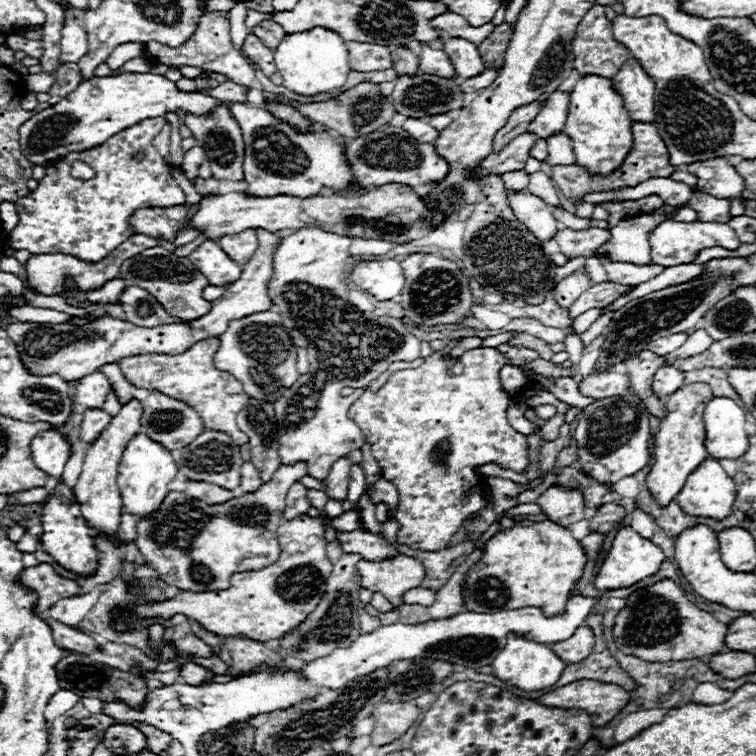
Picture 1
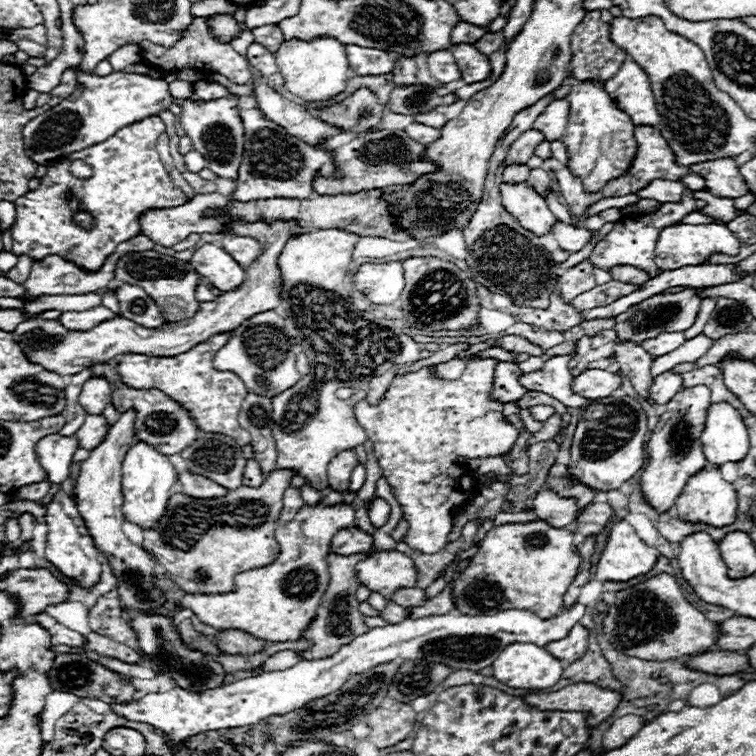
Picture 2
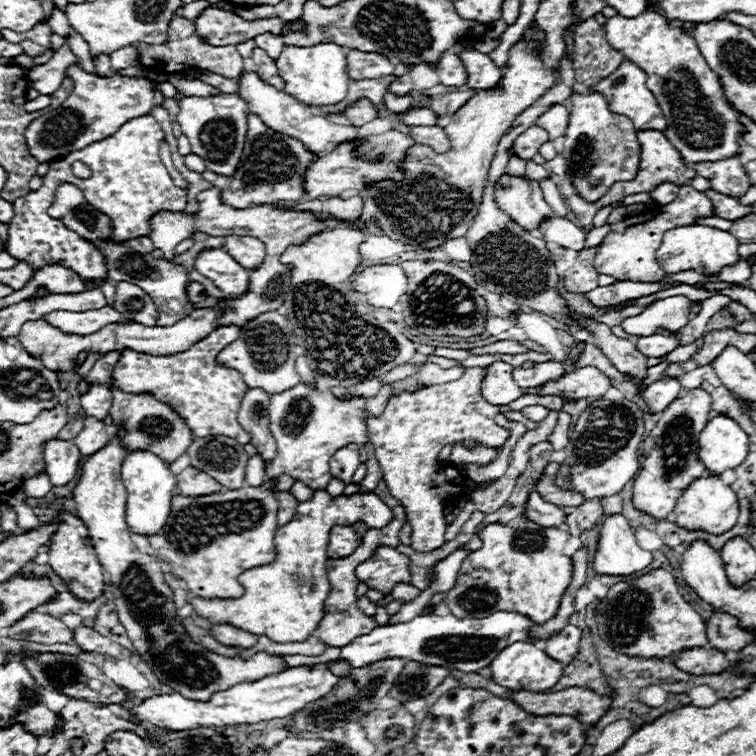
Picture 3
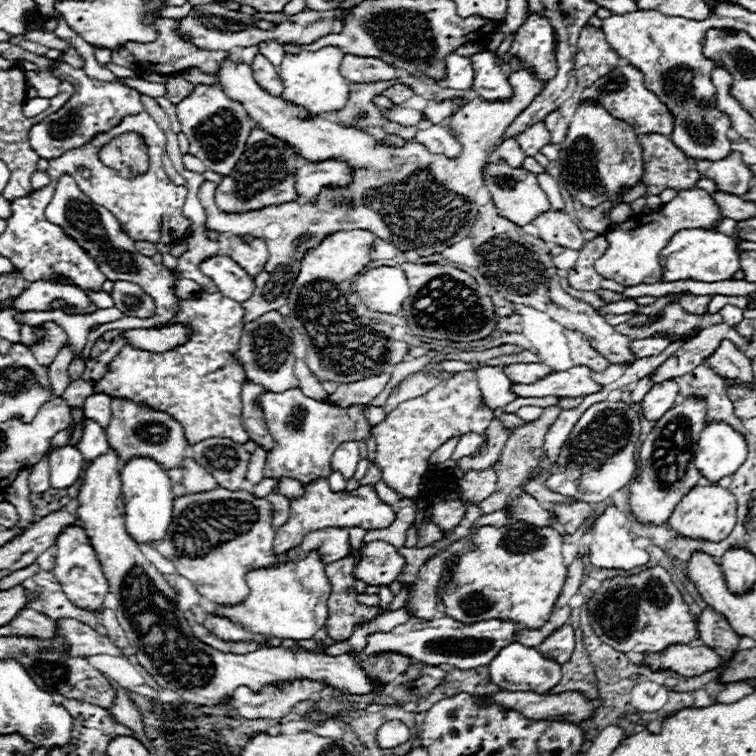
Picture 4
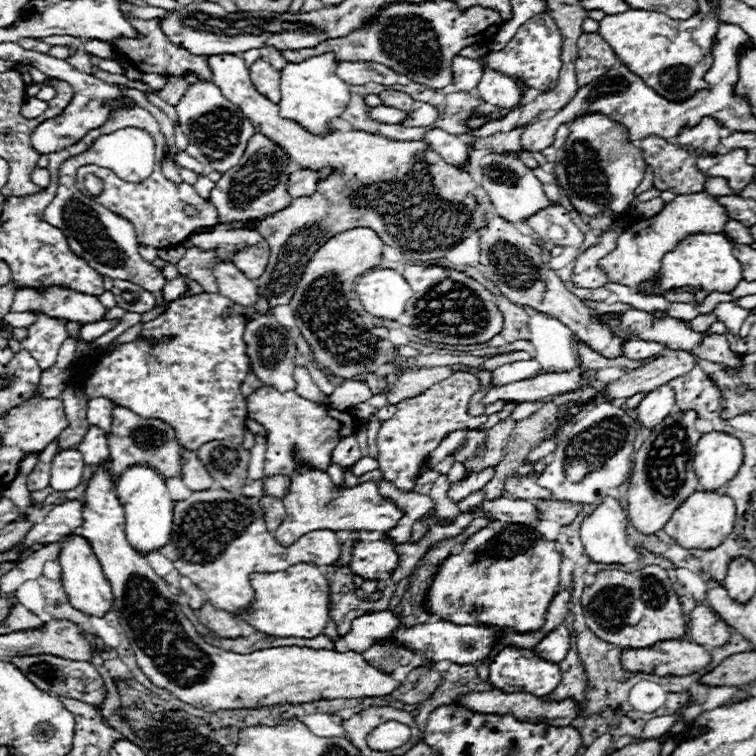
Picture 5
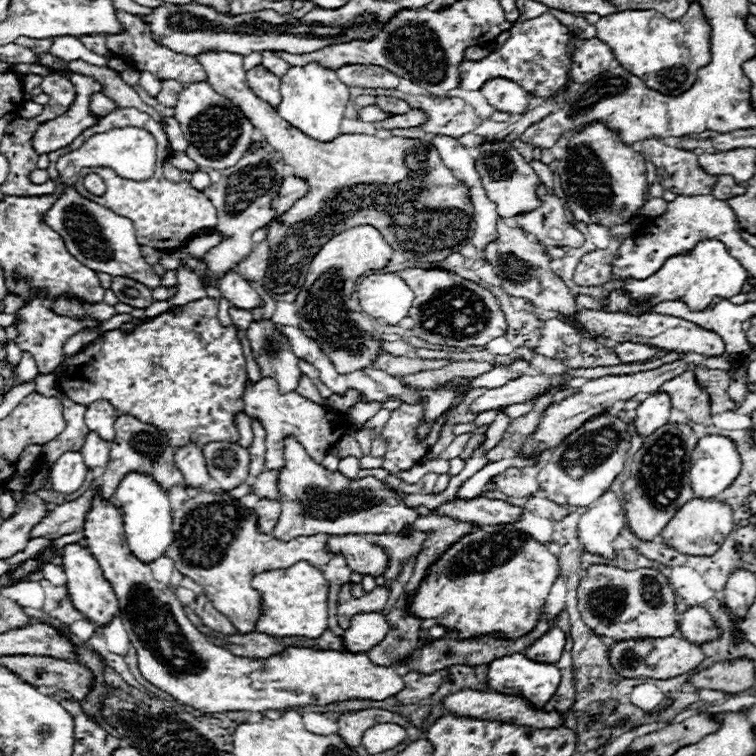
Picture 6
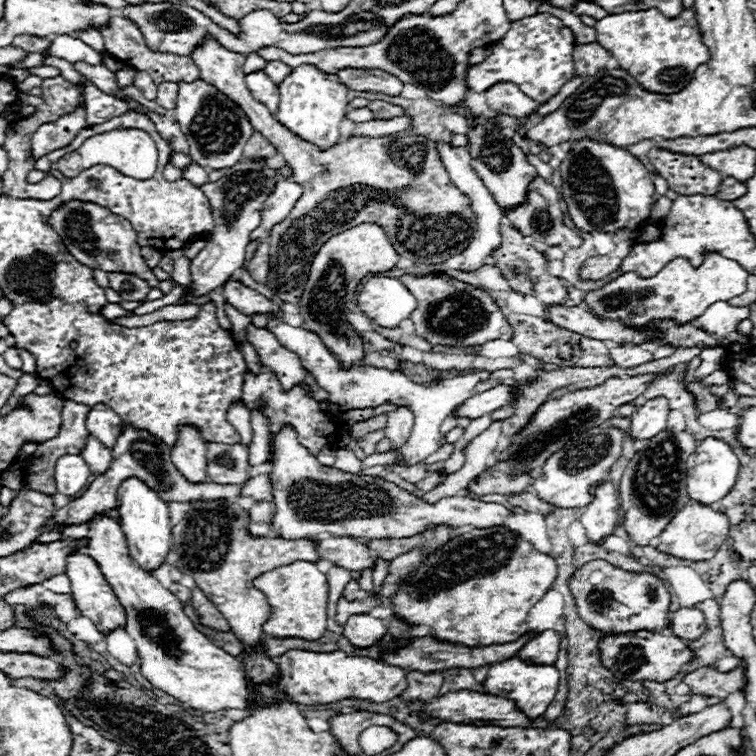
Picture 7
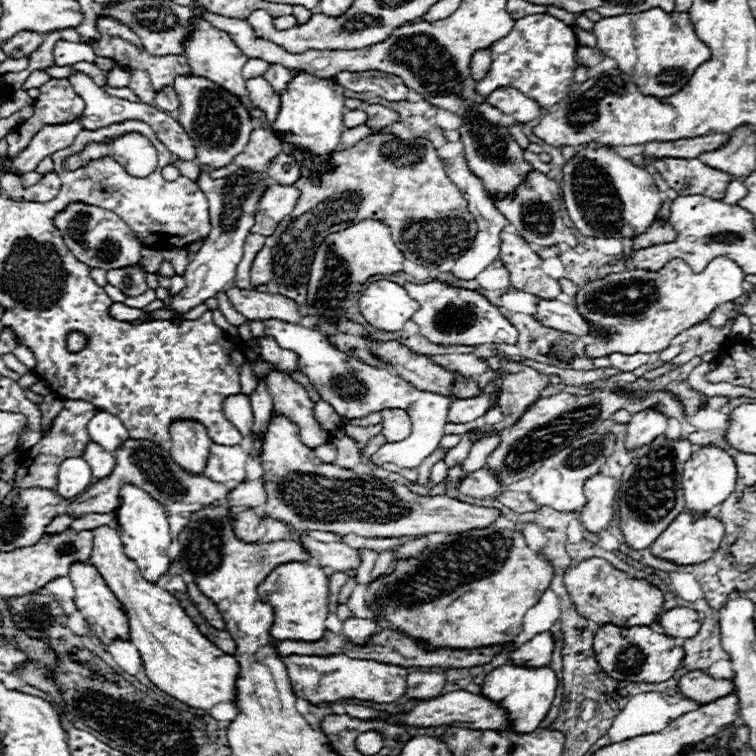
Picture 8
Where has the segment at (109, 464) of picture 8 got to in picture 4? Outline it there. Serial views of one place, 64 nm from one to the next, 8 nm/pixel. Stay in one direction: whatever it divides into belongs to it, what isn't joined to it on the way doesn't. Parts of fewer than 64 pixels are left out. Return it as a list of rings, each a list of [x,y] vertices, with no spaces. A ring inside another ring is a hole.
[[[86,420],[84,424],[84,432],[82,438],[78,440],[76,448],[82,452],[84,460],[94,460],[96,456],[100,456],[102,452],[106,452],[110,448],[108,438],[106,438],[106,428],[102,428],[98,422],[94,420]]]

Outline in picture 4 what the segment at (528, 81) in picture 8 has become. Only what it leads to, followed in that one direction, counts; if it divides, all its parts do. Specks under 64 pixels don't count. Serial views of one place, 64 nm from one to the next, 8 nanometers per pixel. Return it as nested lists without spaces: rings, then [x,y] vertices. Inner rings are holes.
[[[538,14],[530,16],[520,26],[504,62],[498,64],[508,64],[510,58],[518,54],[526,66],[534,66],[538,78],[552,80],[556,76],[556,56],[552,52],[554,34],[556,32],[548,18],[542,18]],[[450,54],[446,56],[446,78],[444,78],[444,86],[446,88],[456,88],[456,90],[468,90],[472,86],[472,64],[468,58],[458,56],[458,54]]]

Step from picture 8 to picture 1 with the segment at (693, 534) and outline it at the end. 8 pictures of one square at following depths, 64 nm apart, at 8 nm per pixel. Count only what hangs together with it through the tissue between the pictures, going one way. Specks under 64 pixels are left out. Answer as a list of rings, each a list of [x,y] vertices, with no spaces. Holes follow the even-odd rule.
[[[706,458],[688,476],[676,500],[692,516],[726,518],[736,500],[736,482],[724,472],[718,460]]]

